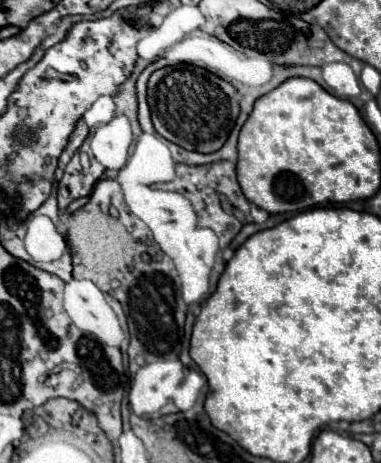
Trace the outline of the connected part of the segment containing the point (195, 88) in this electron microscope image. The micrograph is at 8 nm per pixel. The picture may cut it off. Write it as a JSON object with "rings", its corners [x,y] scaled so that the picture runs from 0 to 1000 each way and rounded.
{"rings":[[[475,136],[412,149],[391,166],[386,218],[407,283],[438,305],[517,330],[564,330],[596,305],[627,248],[622,192],[543,149]]]}

